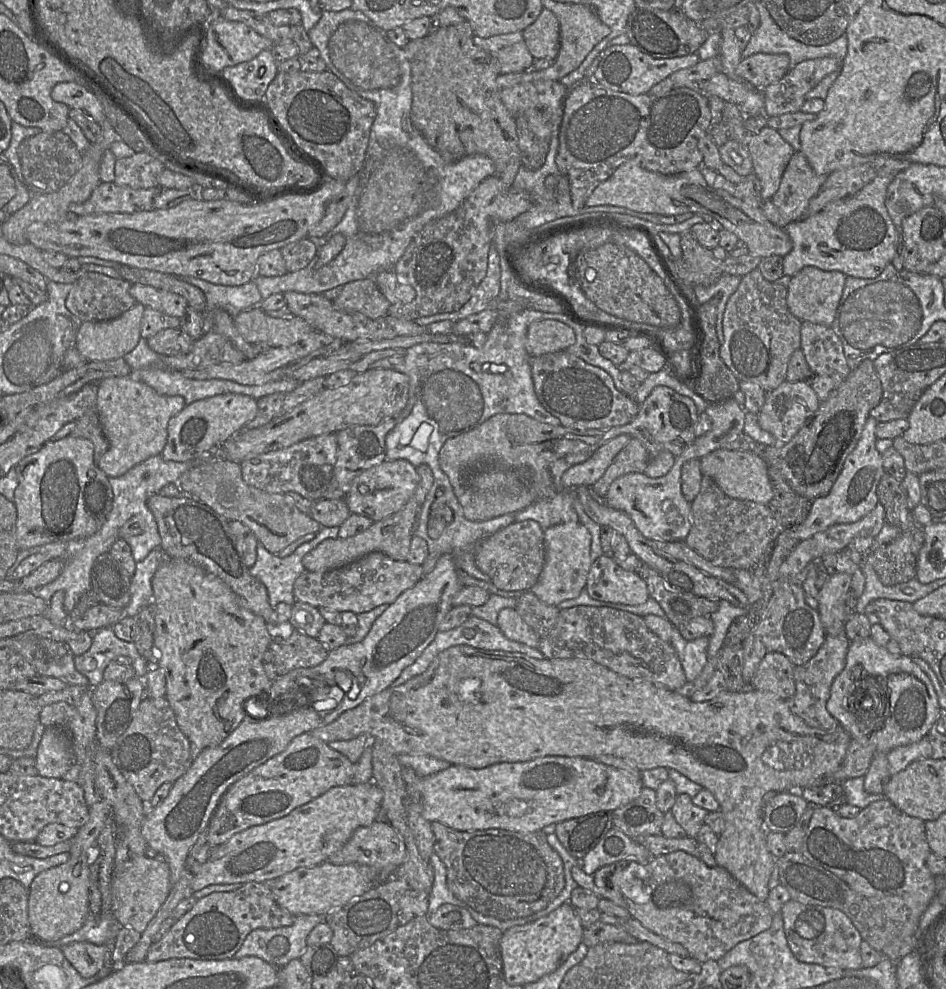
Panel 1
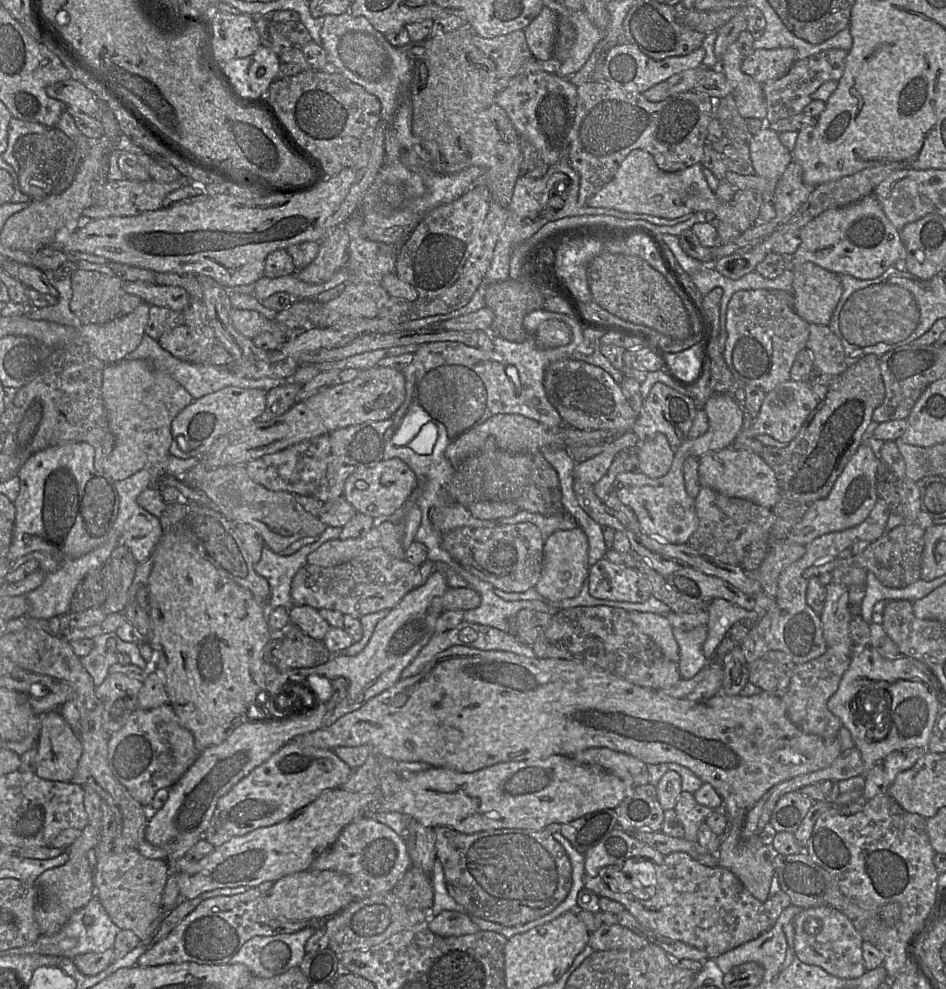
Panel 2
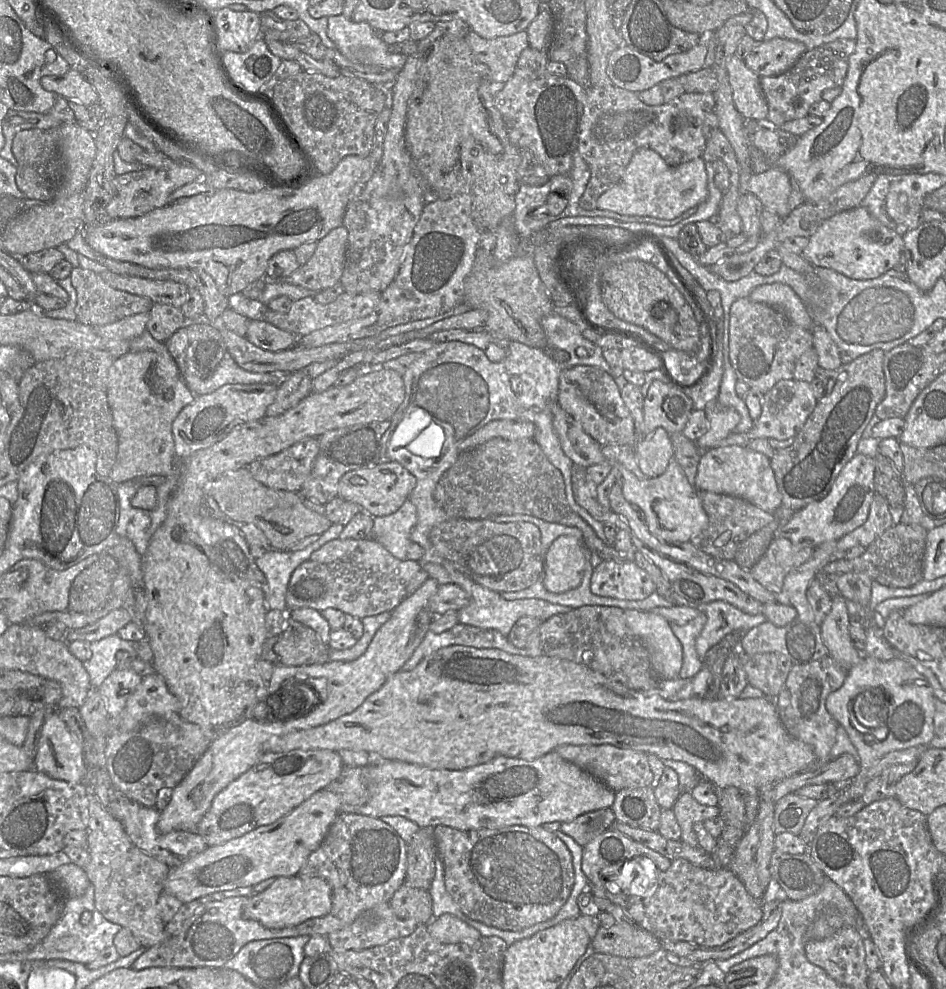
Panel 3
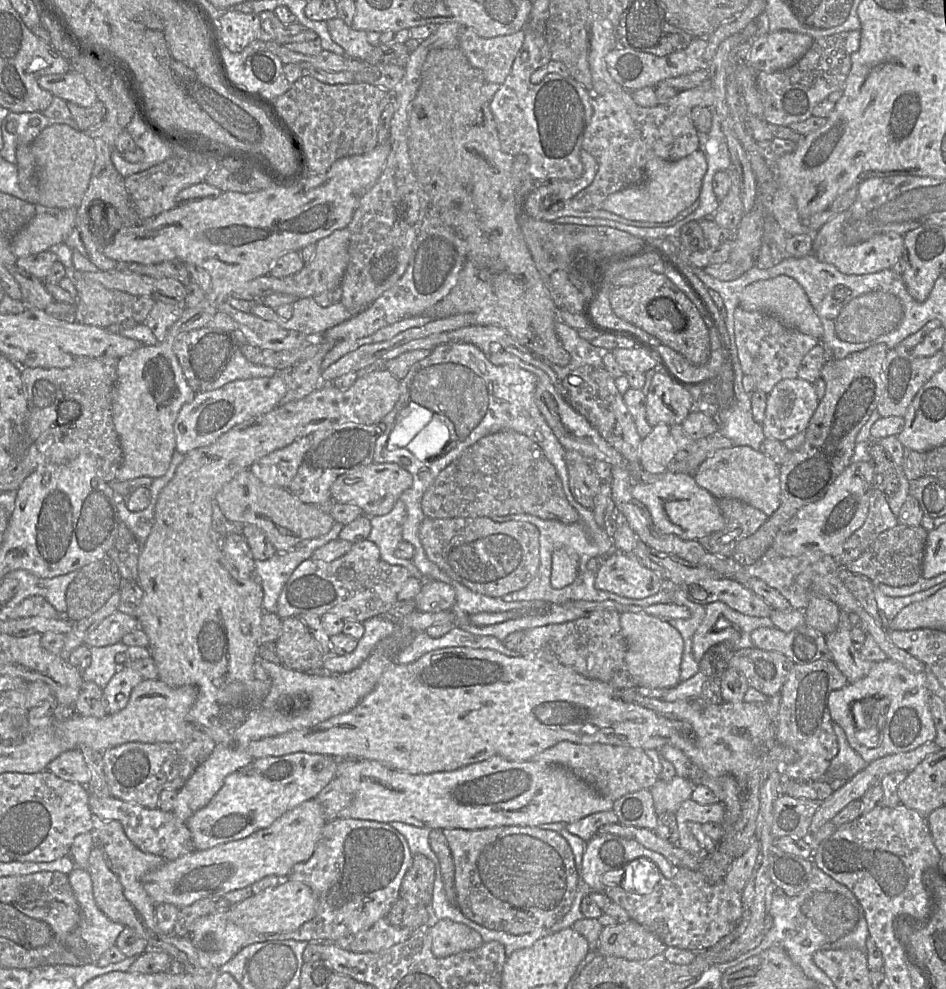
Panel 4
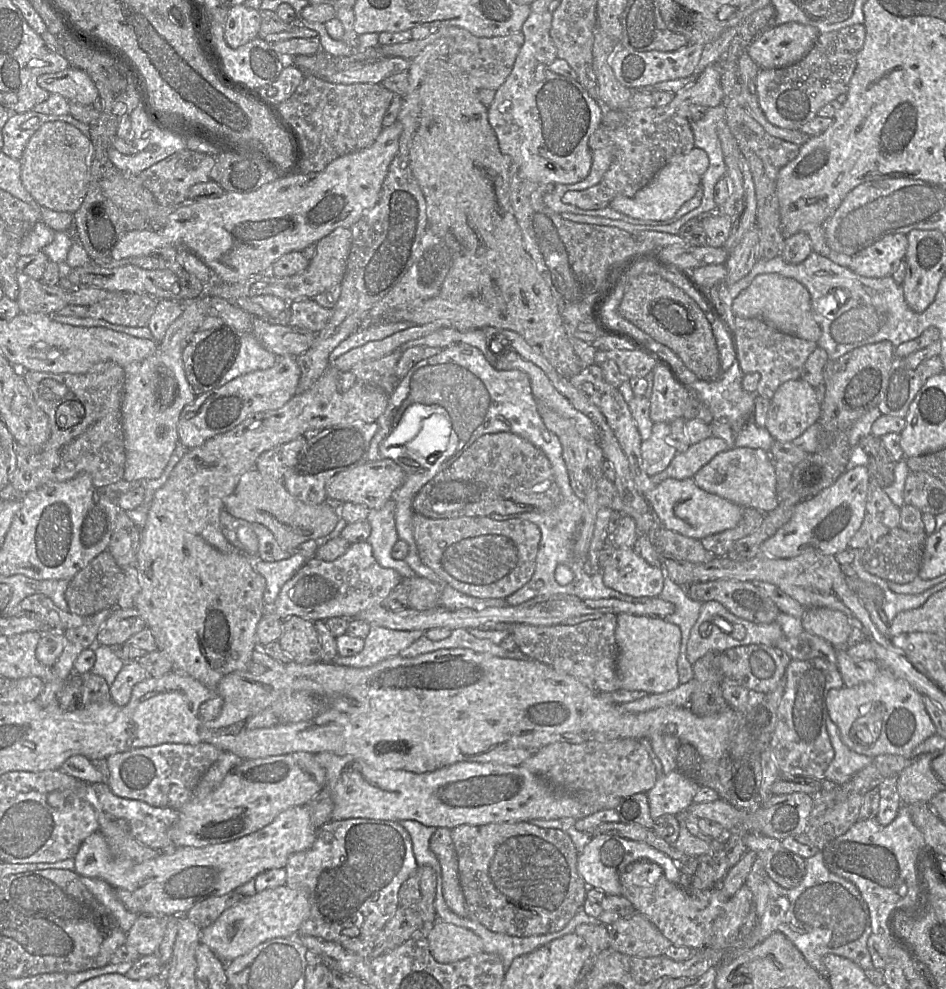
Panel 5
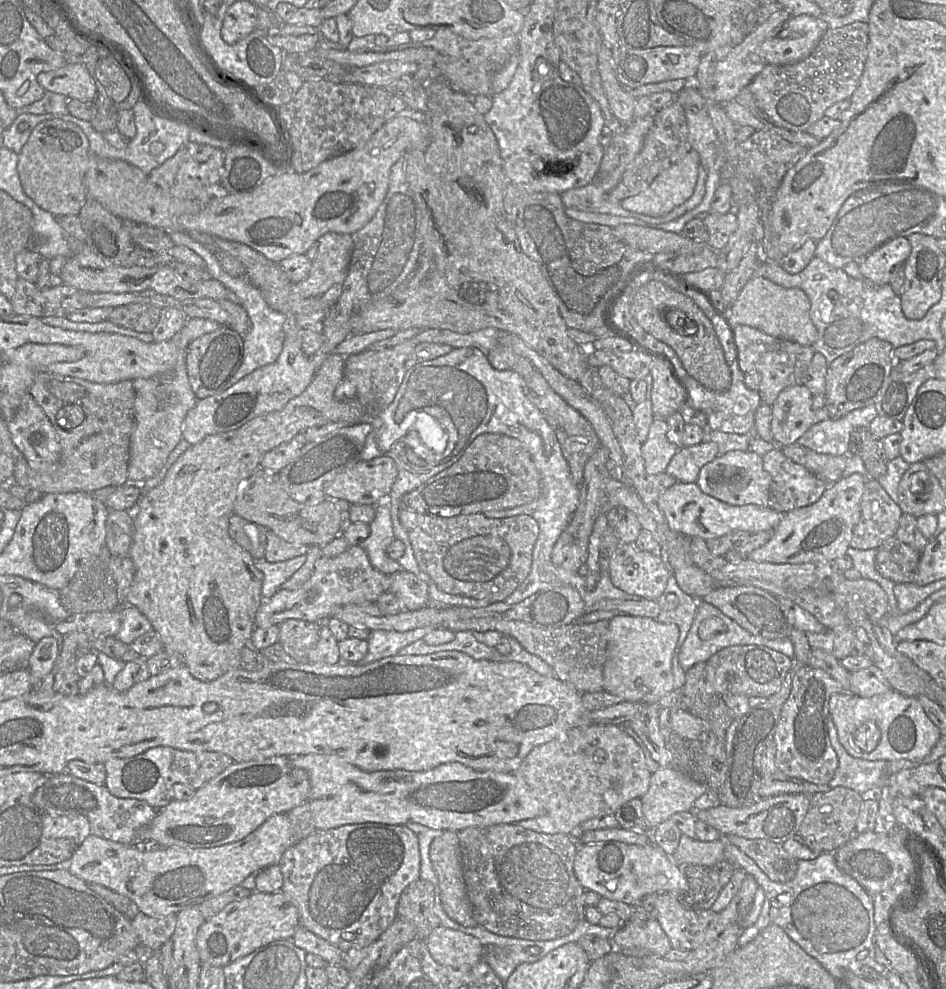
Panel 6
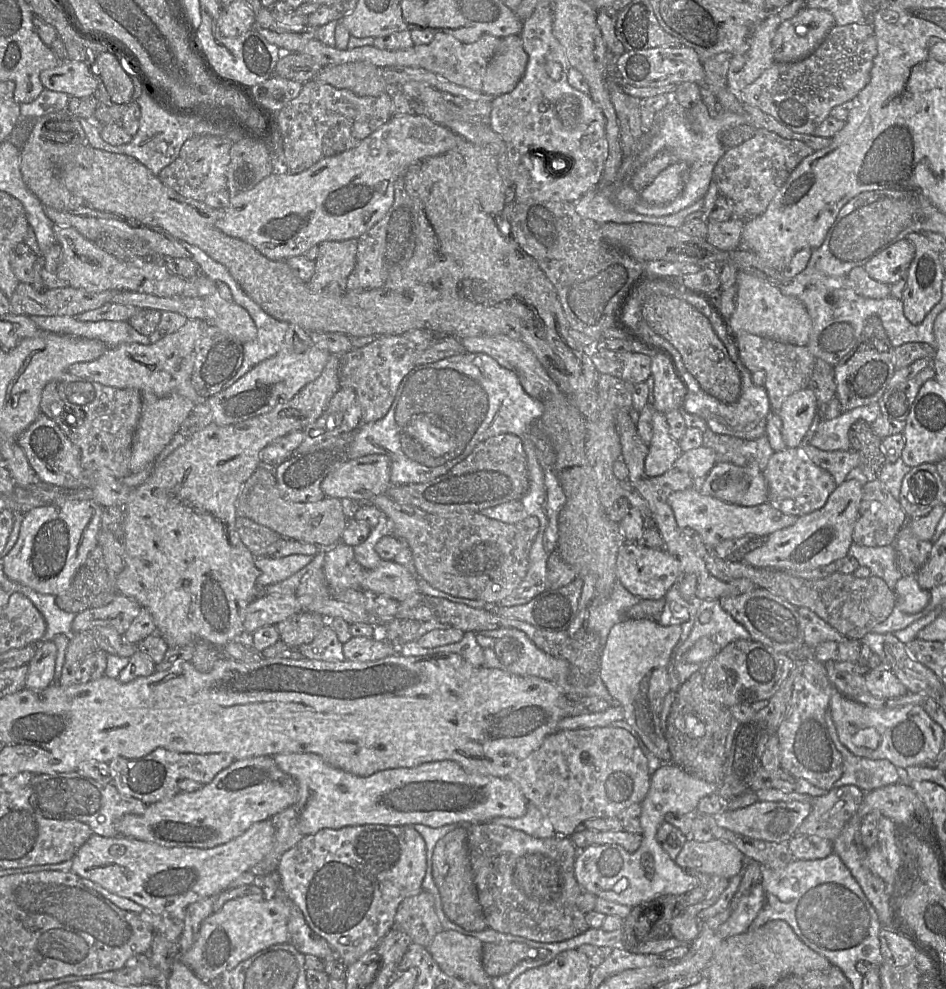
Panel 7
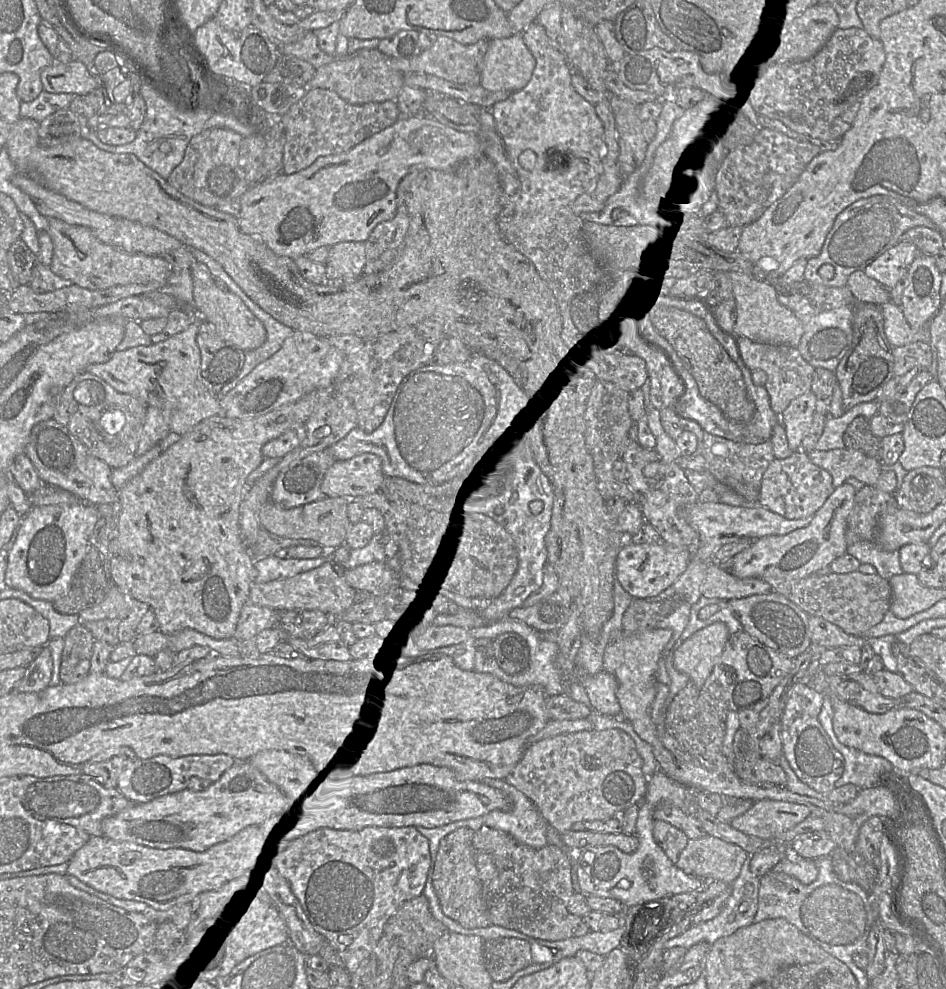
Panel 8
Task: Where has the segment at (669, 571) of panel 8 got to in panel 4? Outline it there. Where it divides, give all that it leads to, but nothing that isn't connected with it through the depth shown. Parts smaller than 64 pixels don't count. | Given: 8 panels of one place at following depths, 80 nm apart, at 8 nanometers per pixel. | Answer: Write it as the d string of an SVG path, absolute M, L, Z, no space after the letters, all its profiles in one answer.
M615 551L601 559L594 586L619 596L643 599L664 588L664 581L633 555Z

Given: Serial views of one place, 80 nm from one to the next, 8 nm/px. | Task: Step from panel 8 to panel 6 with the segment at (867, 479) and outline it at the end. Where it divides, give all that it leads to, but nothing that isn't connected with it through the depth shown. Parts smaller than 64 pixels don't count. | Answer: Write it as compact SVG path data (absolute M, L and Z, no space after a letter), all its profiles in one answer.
M798 443L779 447L781 447L783 454L787 458L803 465L827 483L835 483L843 477L848 455L834 456L821 454Z

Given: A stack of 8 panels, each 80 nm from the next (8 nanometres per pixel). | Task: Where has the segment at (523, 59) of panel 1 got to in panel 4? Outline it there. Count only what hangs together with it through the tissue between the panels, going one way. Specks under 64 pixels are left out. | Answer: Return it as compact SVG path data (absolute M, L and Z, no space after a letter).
M464 28L458 47L470 64L481 70L487 83L502 84L512 69L513 62L524 42L525 33L519 30L514 34L483 38L471 28Z

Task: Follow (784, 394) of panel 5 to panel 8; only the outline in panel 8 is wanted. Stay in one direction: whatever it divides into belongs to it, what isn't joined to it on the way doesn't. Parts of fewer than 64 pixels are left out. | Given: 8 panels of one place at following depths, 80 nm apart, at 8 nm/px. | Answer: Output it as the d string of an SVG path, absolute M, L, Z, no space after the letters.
M808 391L792 400L780 415L792 451L801 450L802 440L812 425L815 410L816 395Z

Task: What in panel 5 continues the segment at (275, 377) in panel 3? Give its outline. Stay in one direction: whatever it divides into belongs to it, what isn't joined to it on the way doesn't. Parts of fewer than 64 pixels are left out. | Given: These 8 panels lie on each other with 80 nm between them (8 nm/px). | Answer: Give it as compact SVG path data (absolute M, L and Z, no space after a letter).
M242 333L237 359L223 376L219 388L242 375L269 369L275 365L276 360L277 355L265 349L252 333Z

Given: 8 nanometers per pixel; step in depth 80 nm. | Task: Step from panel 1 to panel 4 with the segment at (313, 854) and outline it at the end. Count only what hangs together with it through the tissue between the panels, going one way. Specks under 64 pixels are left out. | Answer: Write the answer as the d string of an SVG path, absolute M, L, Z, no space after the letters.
M310 799L283 814L269 827L246 838L169 860L146 873L141 882L156 905L170 903L183 908L204 897L222 896L251 886L266 876L287 877L295 864L312 856L325 824L323 807L317 799Z

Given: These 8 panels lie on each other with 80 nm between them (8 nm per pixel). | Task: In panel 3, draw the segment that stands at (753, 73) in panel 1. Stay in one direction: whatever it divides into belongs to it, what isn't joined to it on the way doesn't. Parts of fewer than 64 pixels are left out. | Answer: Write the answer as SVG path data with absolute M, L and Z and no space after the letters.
M774 38L755 43L745 65L760 78L779 76L791 69L806 52L801 42Z

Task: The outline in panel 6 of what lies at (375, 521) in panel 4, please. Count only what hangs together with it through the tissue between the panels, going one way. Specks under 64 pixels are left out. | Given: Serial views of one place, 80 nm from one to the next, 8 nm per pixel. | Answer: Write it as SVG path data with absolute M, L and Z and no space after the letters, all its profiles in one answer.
M381 502L375 507L375 518L369 524L370 535L359 546L366 551L374 568L386 575L391 575L403 570L400 563L391 559L386 552L390 543L395 539L391 512L386 502Z

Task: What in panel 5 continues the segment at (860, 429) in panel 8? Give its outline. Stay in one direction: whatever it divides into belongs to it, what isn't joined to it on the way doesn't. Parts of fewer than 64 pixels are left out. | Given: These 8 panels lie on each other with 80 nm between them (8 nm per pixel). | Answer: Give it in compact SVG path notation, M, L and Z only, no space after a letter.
M869 434L859 440L858 446L863 449L868 457L866 467L870 479L882 488L892 485L895 479L894 468L896 462L882 444L881 439Z

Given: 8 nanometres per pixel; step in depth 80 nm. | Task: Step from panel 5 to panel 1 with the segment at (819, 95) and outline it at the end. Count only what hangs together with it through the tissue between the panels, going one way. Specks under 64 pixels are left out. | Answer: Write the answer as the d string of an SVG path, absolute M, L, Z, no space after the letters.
M835 57L809 59L797 64L780 81L763 89L766 116L800 111L806 93L841 66L842 61Z

